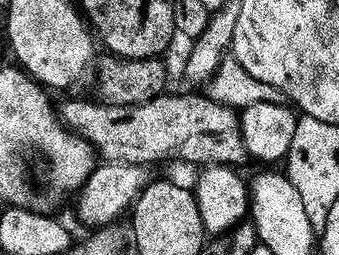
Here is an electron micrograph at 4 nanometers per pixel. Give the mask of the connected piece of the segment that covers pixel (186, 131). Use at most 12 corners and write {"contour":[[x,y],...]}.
{"contour":[[164,94],[58,105],[104,161],[248,163],[234,108]]}

